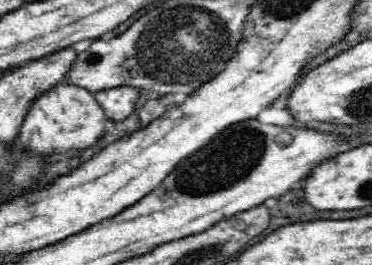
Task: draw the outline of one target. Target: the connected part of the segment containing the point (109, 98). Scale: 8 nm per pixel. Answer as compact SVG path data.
M116 87L94 93L94 98L100 102L100 106L106 112L106 118L124 120L135 113L138 102L138 87Z

